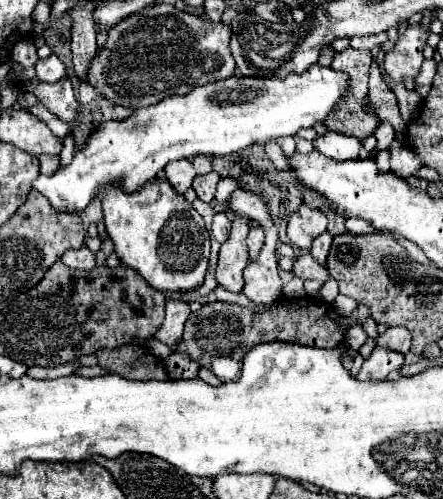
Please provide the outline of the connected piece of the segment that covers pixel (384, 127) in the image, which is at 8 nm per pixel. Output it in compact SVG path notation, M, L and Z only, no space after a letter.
M383 121L377 127L378 130L375 131L374 135L377 139L376 150L371 153L371 157L375 159L377 154L389 147L395 138L395 130L387 121Z

